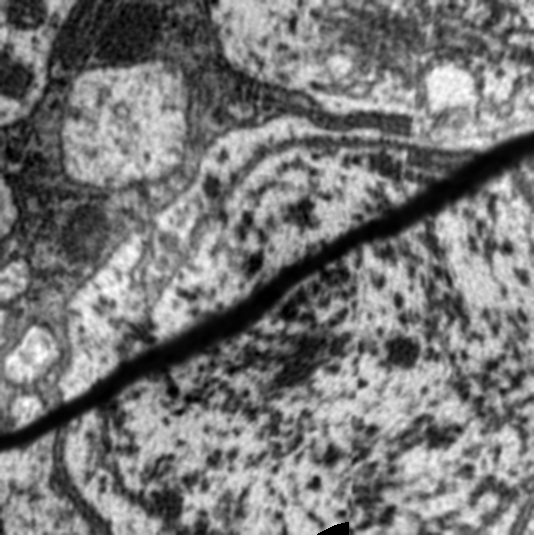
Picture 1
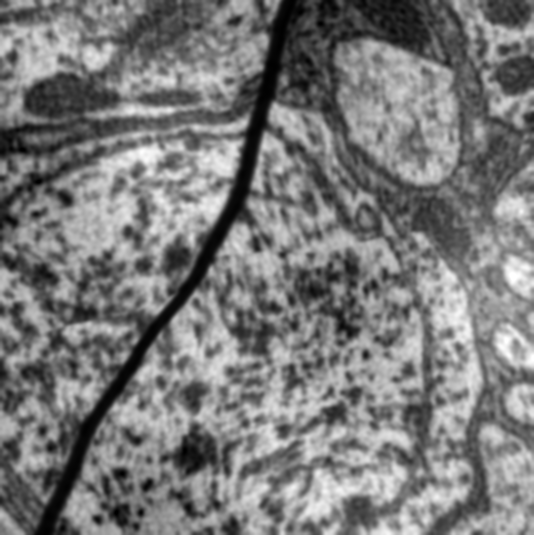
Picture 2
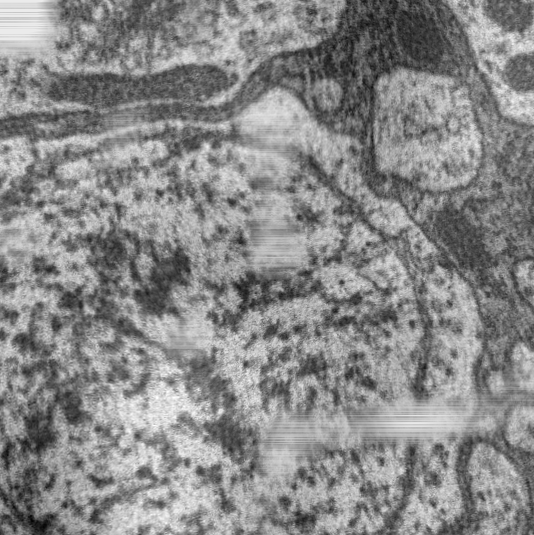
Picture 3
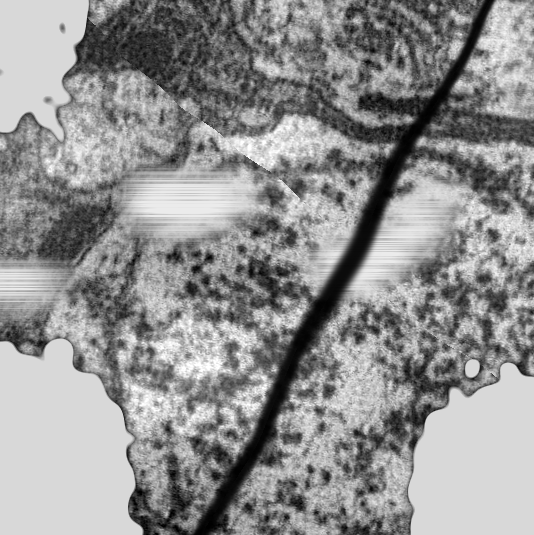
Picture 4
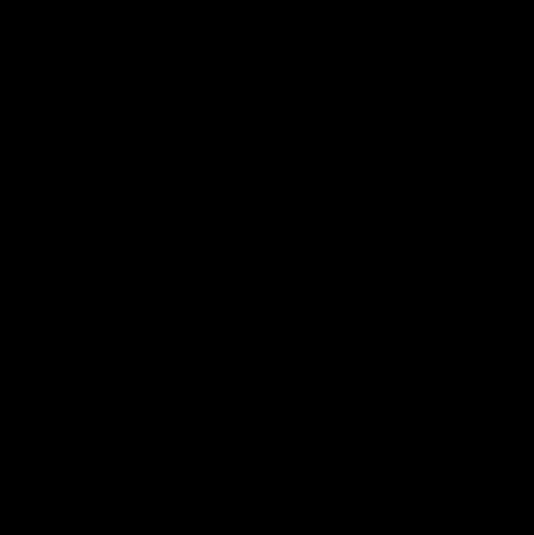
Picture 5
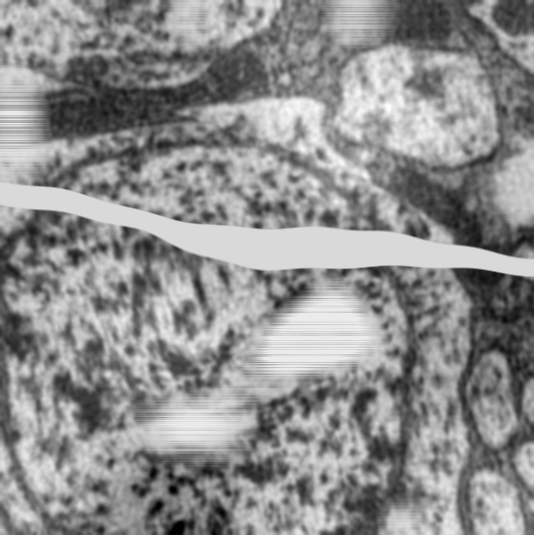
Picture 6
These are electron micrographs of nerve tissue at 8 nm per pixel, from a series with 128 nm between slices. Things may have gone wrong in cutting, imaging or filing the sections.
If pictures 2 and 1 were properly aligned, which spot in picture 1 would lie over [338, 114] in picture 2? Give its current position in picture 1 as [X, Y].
[188, 144]

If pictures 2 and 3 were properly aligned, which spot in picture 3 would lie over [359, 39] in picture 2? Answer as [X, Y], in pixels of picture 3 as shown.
[393, 66]

